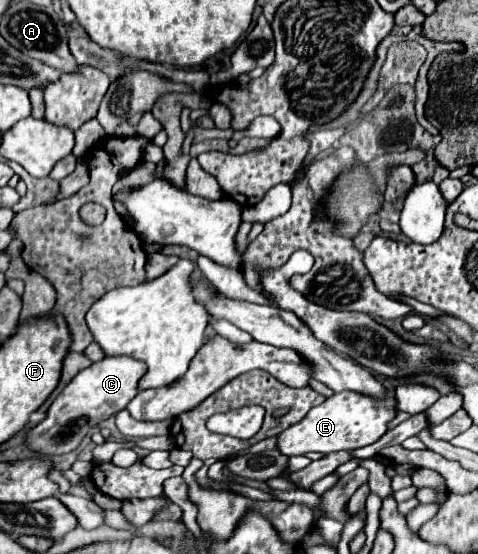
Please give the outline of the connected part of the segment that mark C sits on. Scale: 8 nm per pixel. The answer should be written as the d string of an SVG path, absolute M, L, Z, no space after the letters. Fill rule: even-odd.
M102 358L100 362L78 372L72 378L72 382L52 402L46 418L32 430L28 430L26 434L28 450L42 456L58 456L76 450L82 438L96 424L126 408L126 404L138 394L136 390L138 380L142 378L144 372L146 368L142 366L142 362L132 358Z

